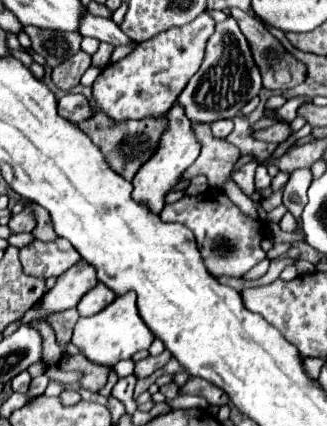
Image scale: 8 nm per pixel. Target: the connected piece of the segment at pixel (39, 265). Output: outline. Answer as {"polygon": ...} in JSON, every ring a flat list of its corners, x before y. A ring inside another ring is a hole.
{"polygon":[[58,238,54,242,34,240,30,246,20,250,20,262,24,266,24,272,28,276,36,276,44,280,50,276,64,274,78,260,80,256,76,248,64,238]]}

